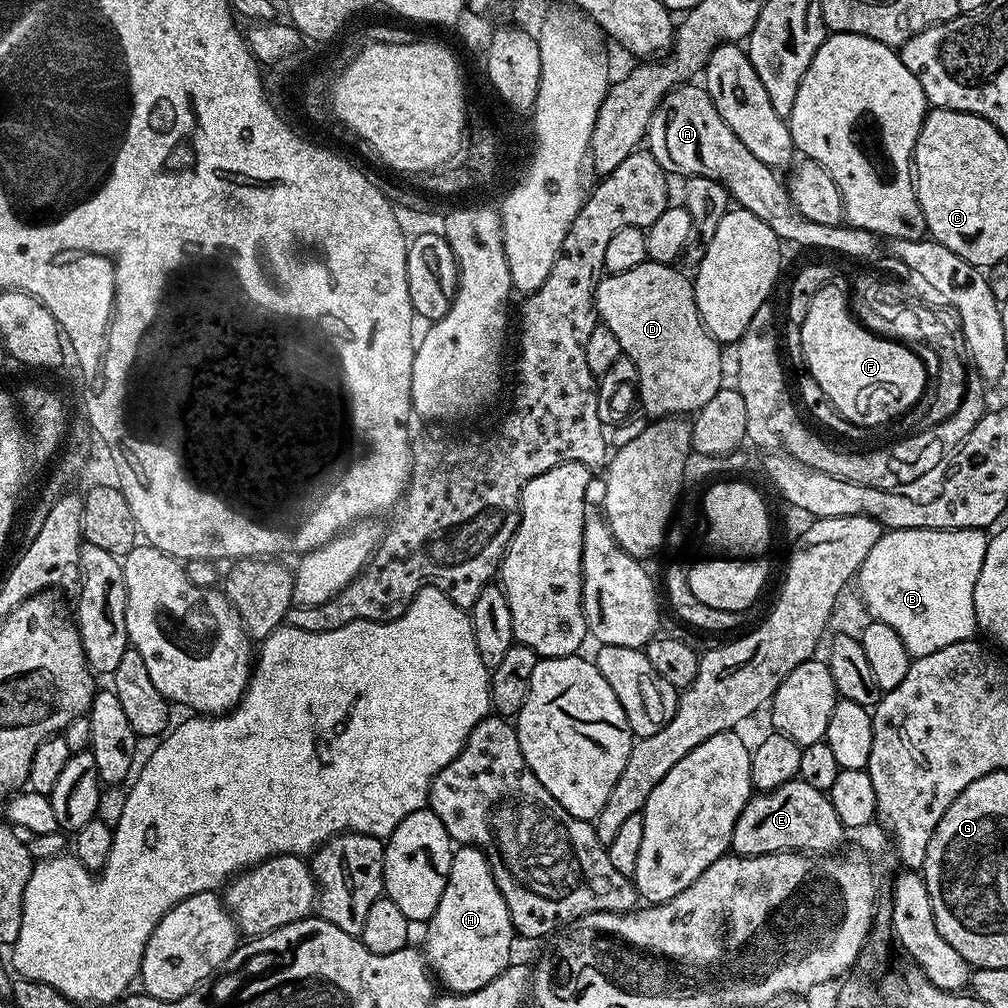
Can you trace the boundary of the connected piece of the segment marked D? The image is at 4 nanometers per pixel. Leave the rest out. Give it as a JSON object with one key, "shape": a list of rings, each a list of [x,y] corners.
{"shape":[[[645,262],[634,266],[634,270],[605,275],[596,285],[596,314],[599,323],[610,328],[621,343],[623,355],[638,366],[640,379],[639,403],[649,412],[649,417],[687,417],[694,414],[725,383],[724,360],[720,357],[721,345],[704,329],[696,305],[696,290],[691,279],[679,272],[679,267],[670,264]]]}

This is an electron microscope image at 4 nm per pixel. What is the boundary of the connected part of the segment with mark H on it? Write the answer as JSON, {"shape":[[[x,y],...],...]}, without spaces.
{"shape":[[[460,846],[453,851],[446,890],[442,890],[442,902],[438,902],[438,910],[434,910],[432,917],[426,921],[426,928],[428,928],[428,933],[424,936],[422,951],[435,979],[441,985],[444,983],[449,993],[463,994],[482,990],[482,986],[494,982],[494,978],[498,978],[513,963],[514,929],[510,910],[498,890],[498,882],[494,882],[490,862],[485,858],[481,848]]]}

